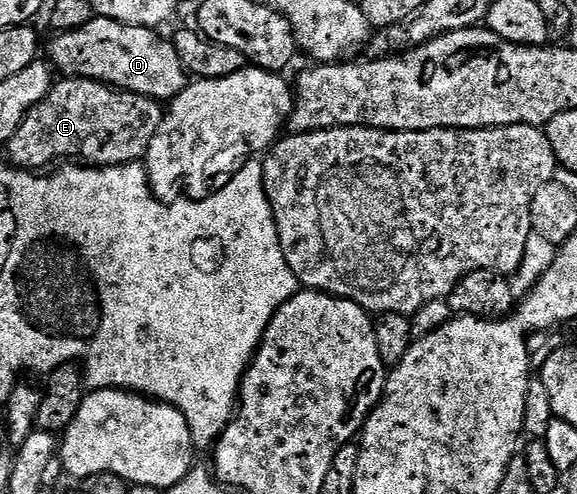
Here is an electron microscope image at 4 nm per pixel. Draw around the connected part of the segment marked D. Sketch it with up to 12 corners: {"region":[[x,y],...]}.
{"region":[[93,17],[45,55],[64,76],[170,101],[189,76],[158,30]]}

